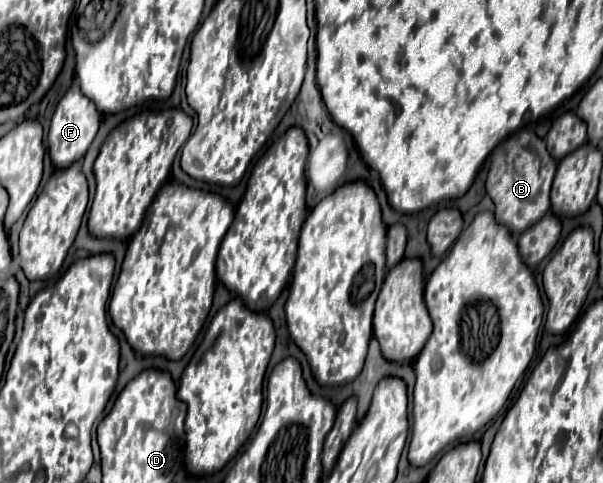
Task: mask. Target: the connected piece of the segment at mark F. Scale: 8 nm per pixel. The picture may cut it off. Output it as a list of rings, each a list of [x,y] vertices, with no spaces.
[[[74,81],[72,87],[66,91],[66,95],[60,99],[52,121],[50,121],[50,131],[48,131],[48,149],[50,149],[50,159],[56,163],[58,169],[64,169],[72,165],[74,161],[82,159],[88,145],[92,143],[98,125],[100,125],[102,113],[96,109],[96,105],[78,89],[78,83]]]

